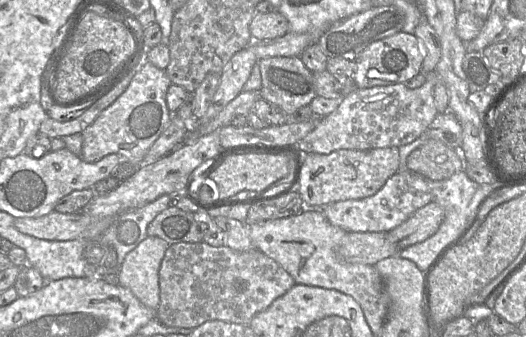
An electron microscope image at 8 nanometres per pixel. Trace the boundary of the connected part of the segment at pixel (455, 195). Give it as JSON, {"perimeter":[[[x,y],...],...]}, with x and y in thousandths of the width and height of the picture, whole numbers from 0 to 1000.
{"perimeter":[[[882,504],[863,513],[846,534],[823,537],[808,528],[816,552],[823,596],[833,602],[846,626],[844,656],[833,685],[814,709],[781,727],[759,745],[759,760],[787,777],[806,807],[819,798],[838,757],[863,721],[871,718],[871,700],[890,682],[888,614],[894,605],[911,546],[895,534]]]}

